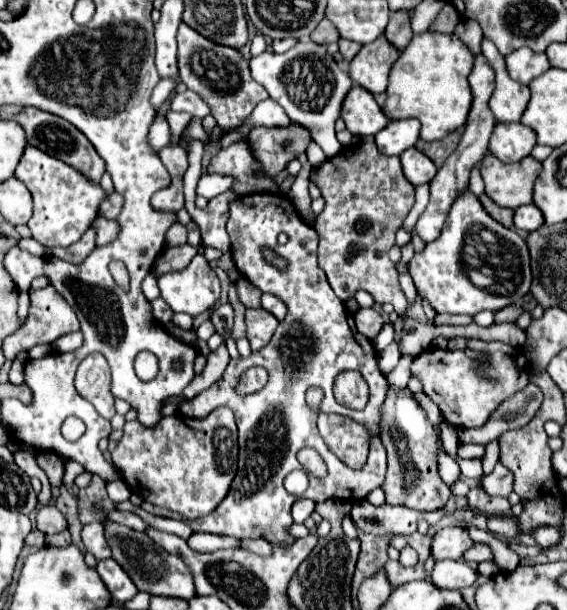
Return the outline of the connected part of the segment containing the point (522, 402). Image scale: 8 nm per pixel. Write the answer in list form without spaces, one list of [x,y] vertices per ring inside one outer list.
[[[528,383],[522,391],[502,401],[482,427],[460,429],[458,439],[460,443],[486,445],[488,441],[498,439],[506,431],[524,427],[540,409],[540,405],[542,405],[542,391],[534,383]]]

